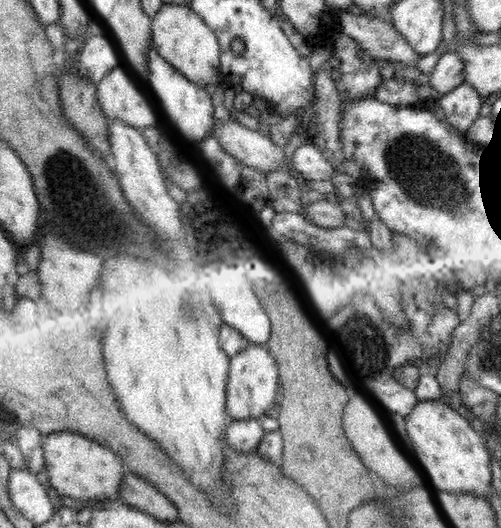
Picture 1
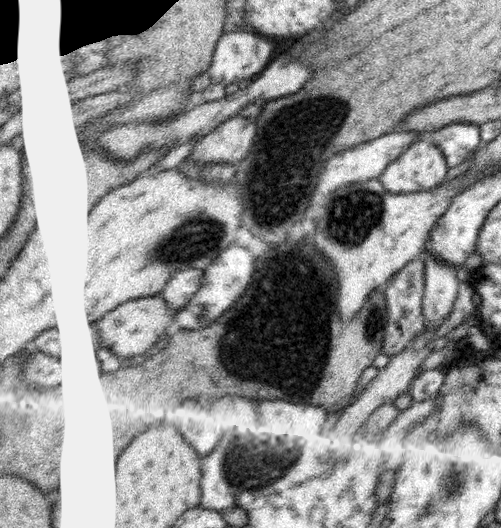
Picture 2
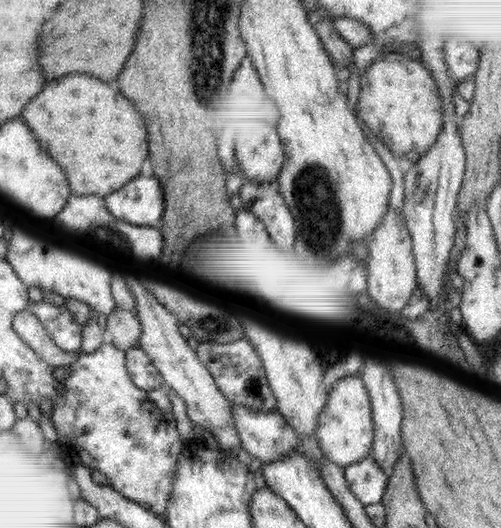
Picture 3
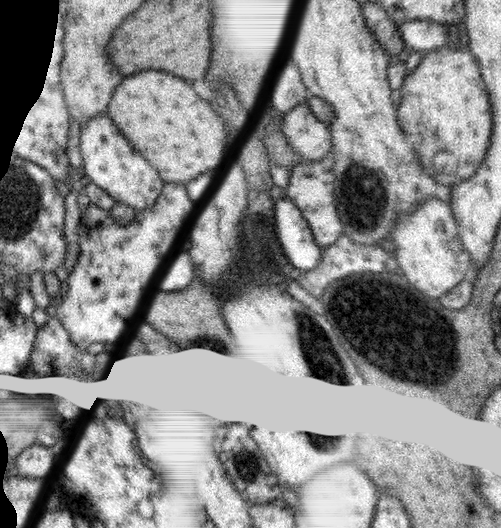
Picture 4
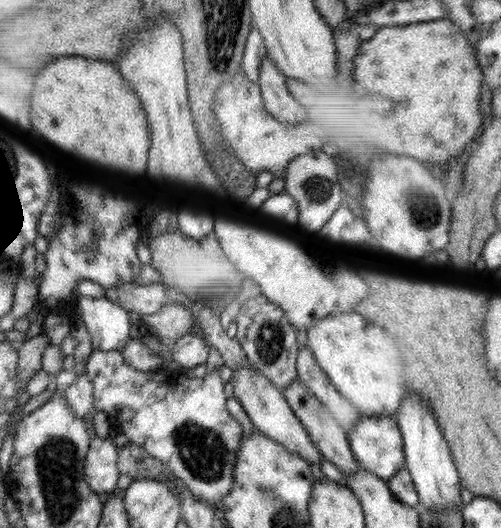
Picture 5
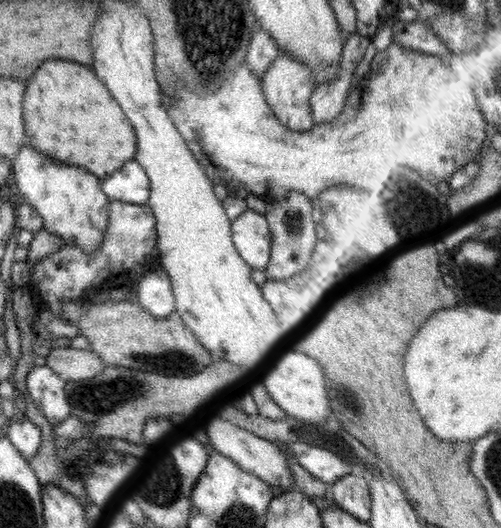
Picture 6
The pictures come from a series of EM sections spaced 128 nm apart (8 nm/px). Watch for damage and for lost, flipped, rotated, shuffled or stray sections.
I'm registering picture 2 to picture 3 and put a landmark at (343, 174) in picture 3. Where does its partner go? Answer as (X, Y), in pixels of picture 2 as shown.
(124, 236)

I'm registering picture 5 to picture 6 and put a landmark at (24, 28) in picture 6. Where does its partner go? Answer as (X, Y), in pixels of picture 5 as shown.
(21, 29)

